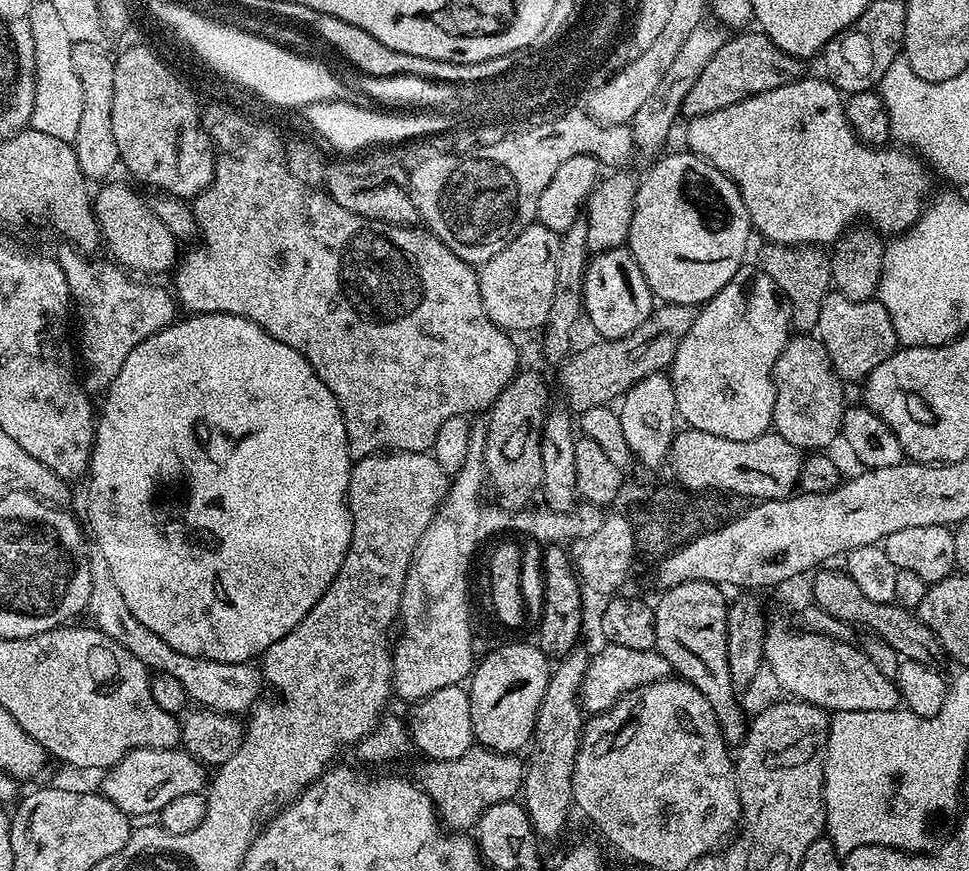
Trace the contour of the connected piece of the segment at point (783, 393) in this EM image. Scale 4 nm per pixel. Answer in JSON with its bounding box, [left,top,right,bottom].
[772,334,846,450]

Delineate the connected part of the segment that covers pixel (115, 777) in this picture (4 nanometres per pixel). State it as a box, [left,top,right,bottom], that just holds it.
[102,747,206,817]

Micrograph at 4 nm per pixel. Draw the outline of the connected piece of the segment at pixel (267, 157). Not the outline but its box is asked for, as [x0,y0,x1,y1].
[174,108,521,461]

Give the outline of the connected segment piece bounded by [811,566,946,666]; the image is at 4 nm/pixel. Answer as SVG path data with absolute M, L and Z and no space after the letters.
M832 566L821 567L812 578L811 599L822 610L826 610L826 614L838 618L849 626L865 624L872 631L869 633L887 642L905 660L936 666L941 663L940 659L945 659L946 653L938 642L934 630L930 630L930 626L926 626L926 622L922 622L913 609L903 608L895 602L891 604L870 602L870 598L866 598L866 594L858 590L854 578L850 578L847 571L835 572Z

